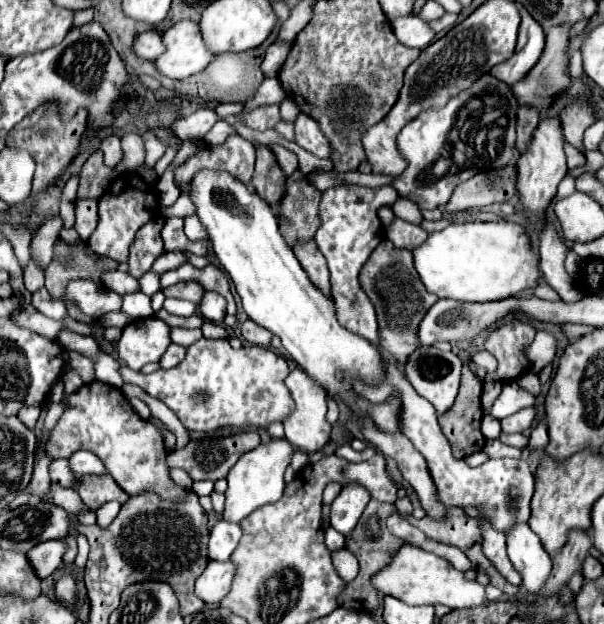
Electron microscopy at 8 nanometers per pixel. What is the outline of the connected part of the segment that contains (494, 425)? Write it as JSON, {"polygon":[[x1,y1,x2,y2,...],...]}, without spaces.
{"polygon":[[483,416,481,432,483,432,485,438,499,438,499,434,501,434,499,420,495,420,495,418,491,418,491,416]]}

